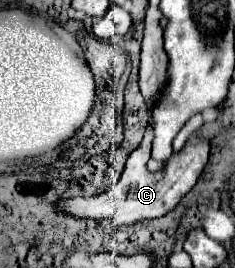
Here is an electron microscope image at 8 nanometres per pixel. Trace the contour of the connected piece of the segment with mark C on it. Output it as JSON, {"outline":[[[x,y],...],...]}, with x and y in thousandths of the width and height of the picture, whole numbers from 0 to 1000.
{"outline":[[[638,444],[596,549],[579,563],[562,563],[562,578],[536,601],[536,631],[528,631],[511,675],[468,713],[451,713],[434,728],[400,728],[400,735],[315,735],[289,750],[247,750],[247,780],[264,780],[272,795],[298,795],[298,802],[323,802],[323,810],[391,810],[391,817],[460,817],[494,795],[502,817],[519,810],[519,832],[579,832],[604,817],[689,810],[715,787],[732,787],[757,765],[757,750],[843,675],[868,616],[885,608],[894,541],[851,504],[809,504],[791,541],[774,549],[774,563],[732,571],[732,586],[706,601],[706,623],[689,638],[647,646],[621,623],[630,593],[638,593],[638,563],[647,563],[647,519],[655,519],[647,466],[655,459]]]}

